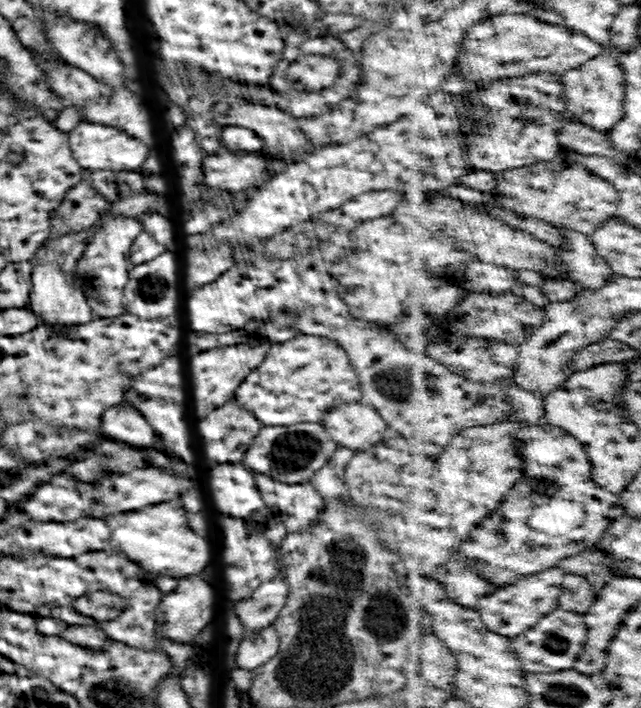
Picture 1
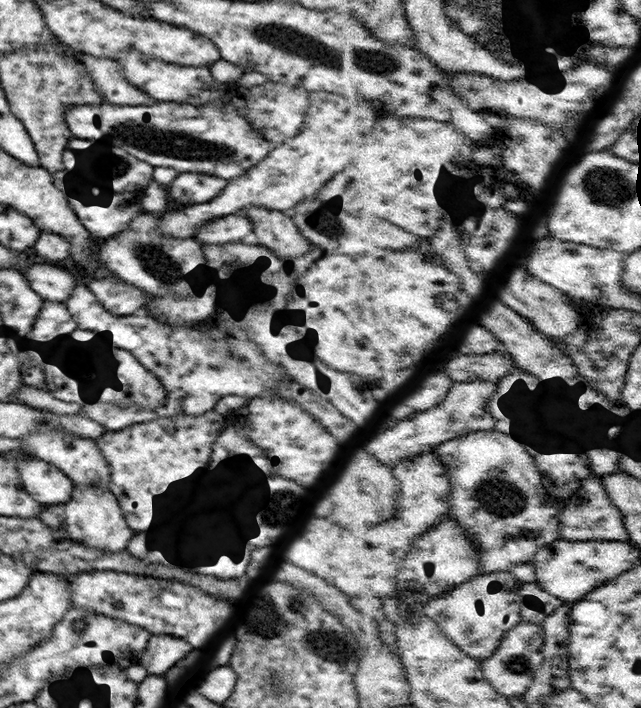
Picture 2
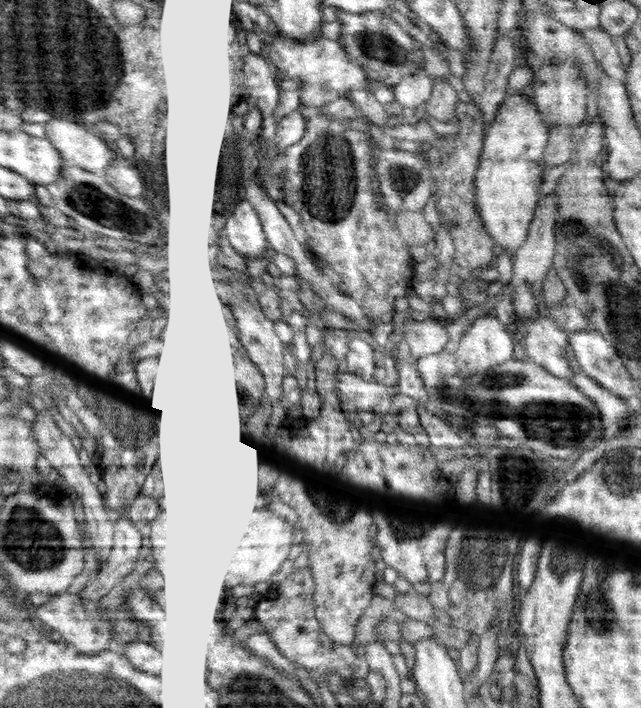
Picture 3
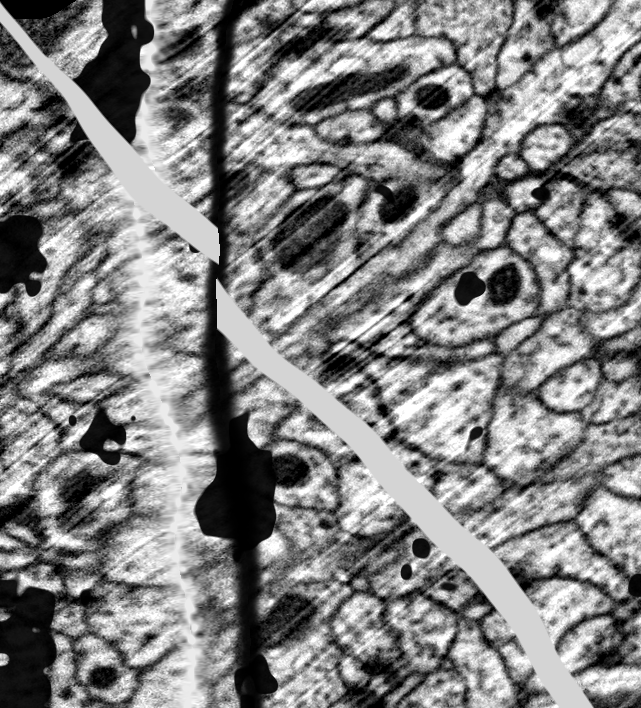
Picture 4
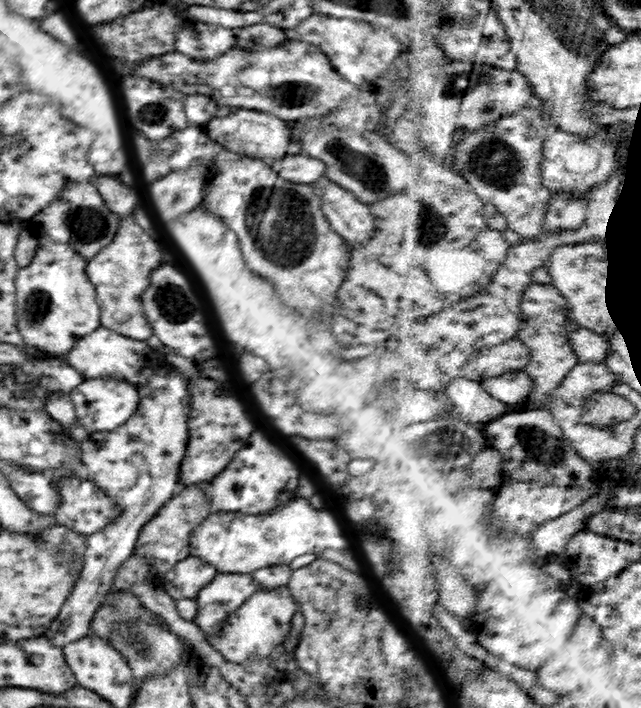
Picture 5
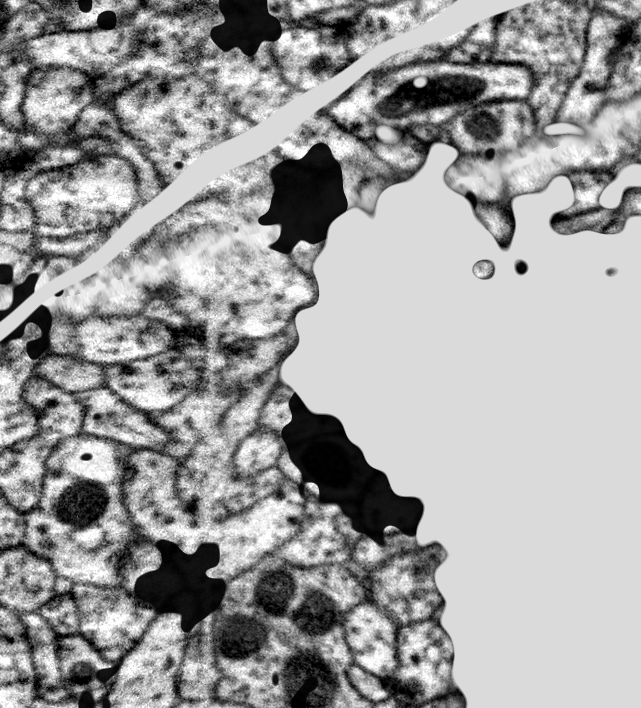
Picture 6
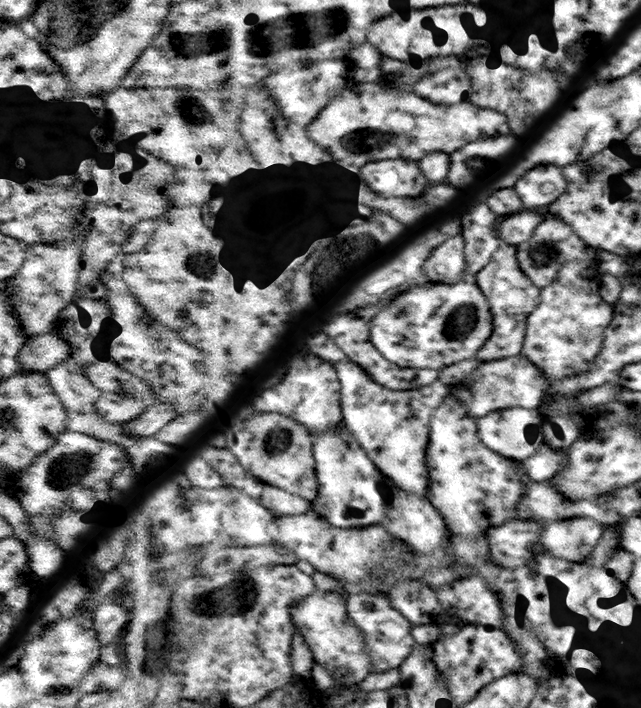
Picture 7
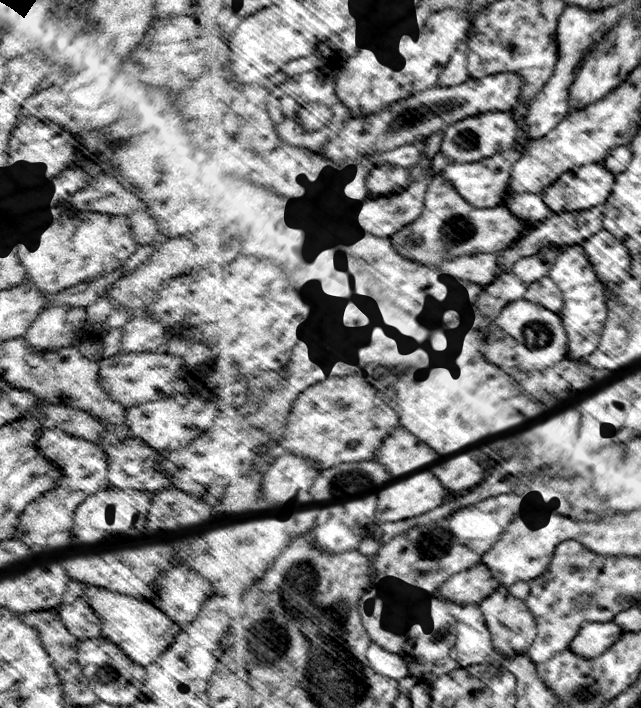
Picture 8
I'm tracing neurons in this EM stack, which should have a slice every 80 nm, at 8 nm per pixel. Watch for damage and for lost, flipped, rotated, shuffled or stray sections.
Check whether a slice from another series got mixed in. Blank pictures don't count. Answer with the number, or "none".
3

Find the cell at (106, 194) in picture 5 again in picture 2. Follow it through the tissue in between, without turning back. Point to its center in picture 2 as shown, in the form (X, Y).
(54, 285)

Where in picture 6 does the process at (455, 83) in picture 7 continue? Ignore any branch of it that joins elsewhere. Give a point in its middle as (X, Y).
(475, 50)

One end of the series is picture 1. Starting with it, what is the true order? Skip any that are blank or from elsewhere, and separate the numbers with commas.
1, 8, 6, 2, 4, 7, 5

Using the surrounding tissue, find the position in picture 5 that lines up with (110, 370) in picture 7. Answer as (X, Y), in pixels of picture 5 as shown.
(510, 348)

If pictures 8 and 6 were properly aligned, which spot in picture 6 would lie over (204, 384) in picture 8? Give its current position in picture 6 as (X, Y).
(190, 346)

